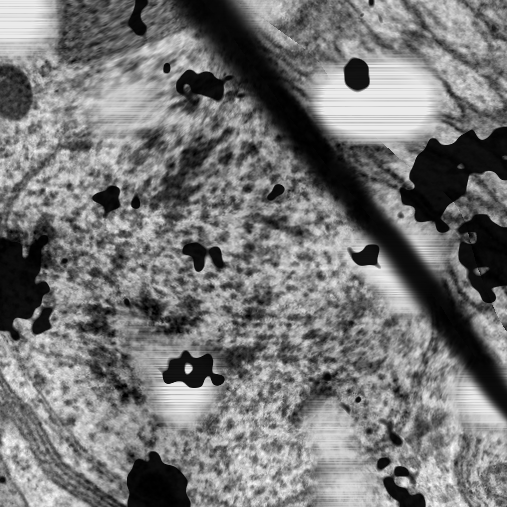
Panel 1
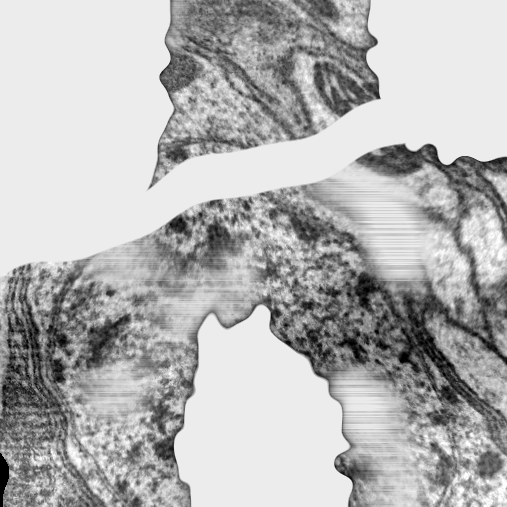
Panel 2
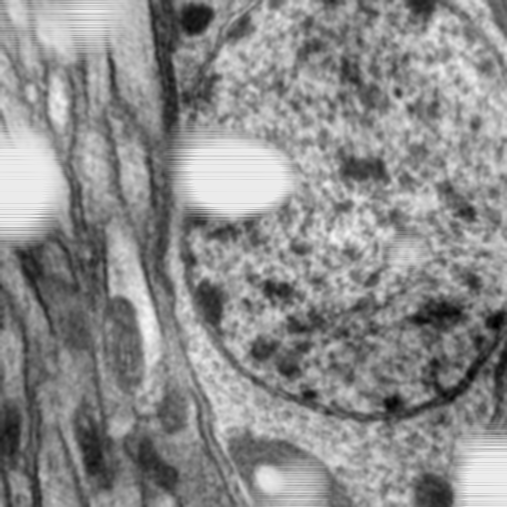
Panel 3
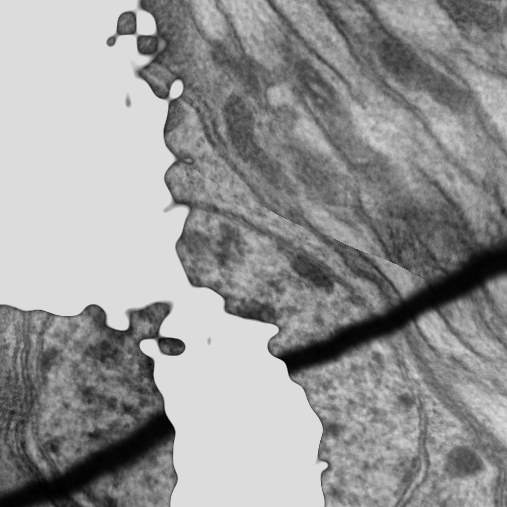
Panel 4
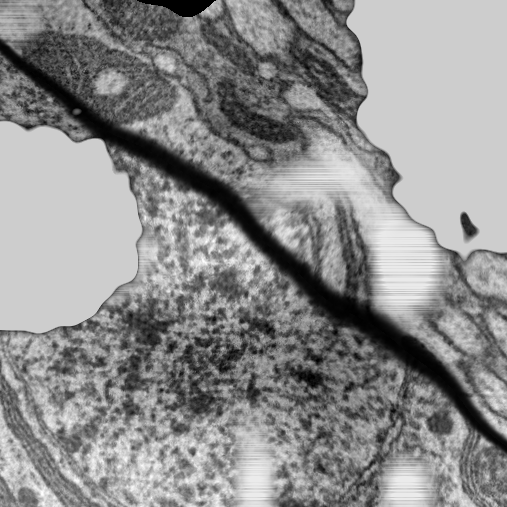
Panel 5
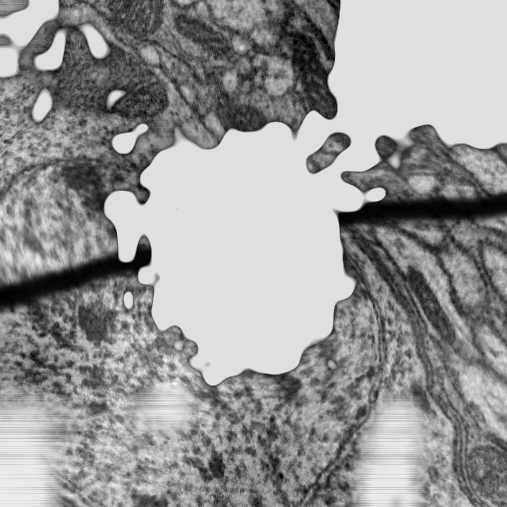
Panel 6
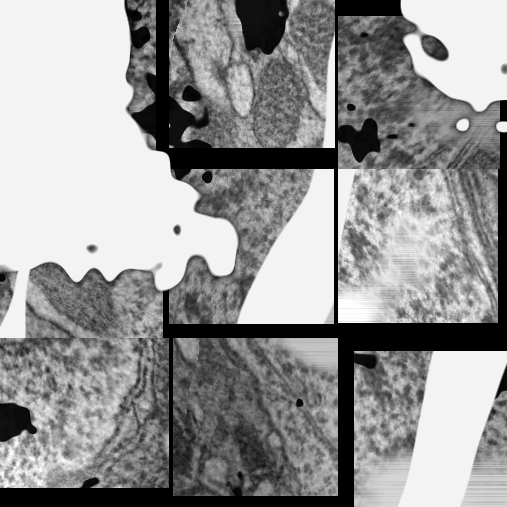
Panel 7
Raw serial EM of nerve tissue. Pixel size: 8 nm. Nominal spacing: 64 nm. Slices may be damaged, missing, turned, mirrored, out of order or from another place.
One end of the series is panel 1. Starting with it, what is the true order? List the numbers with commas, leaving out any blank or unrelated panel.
1, 2, 3, 4, 5, 6, 7

